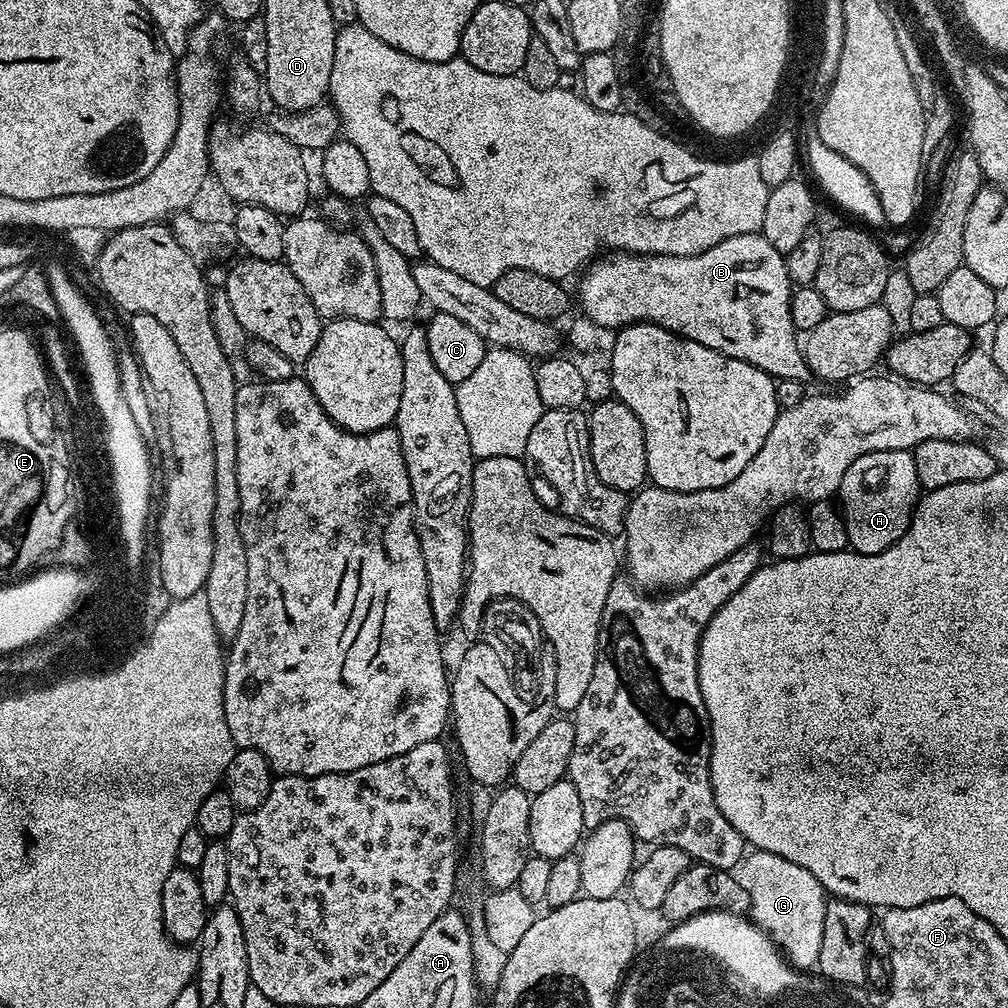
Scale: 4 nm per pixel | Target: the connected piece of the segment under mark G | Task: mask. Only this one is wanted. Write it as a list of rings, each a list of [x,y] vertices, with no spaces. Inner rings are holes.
[[[752,850],[738,865],[738,879],[742,890],[750,894],[751,922],[767,933],[793,969],[815,969],[822,950],[822,930],[826,926],[829,901],[818,878],[814,878],[810,870],[798,866],[798,862],[788,862],[778,854]]]

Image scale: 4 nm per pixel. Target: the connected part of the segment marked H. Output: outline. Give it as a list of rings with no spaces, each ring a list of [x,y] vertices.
[[[882,450],[881,452],[862,454],[862,458],[855,460],[850,466],[850,470],[846,470],[838,493],[838,507],[846,522],[848,548],[869,556],[894,546],[898,542],[898,538],[902,538],[902,534],[910,526],[912,512],[921,495],[918,470],[914,470],[914,458],[911,451]]]

